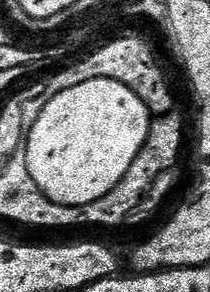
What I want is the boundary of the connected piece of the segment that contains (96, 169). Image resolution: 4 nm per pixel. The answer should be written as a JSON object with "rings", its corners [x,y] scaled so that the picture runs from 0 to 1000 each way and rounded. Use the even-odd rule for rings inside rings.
{"rings":[[[443,271],[438,277],[400,277],[381,291],[343,291],[324,305],[305,305],[305,318],[281,325],[243,325],[214,342],[224,353],[205,360],[200,384],[181,394],[181,411],[148,418],[133,435],[124,469],[124,558],[143,596],[138,623],[167,627],[176,651],[195,658],[214,678],[248,695],[281,695],[290,709],[381,709],[400,712],[438,688],[457,688],[476,675],[495,675],[533,647],[552,647],[552,634],[590,606],[590,592],[610,586],[629,551],[648,545],[667,510],[705,455],[714,452],[714,425],[724,418],[724,384],[695,363],[690,346],[667,332],[648,332],[648,318],[629,318],[600,291],[571,291],[571,277],[533,277],[529,271]]]}

